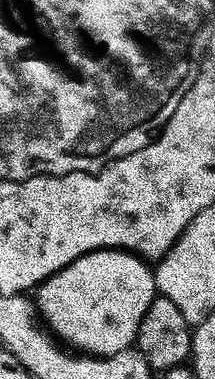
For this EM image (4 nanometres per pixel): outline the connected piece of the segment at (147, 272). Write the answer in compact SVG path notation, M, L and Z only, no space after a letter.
M91 250L89 254L78 256L35 287L35 294L34 310L43 325L65 347L88 356L107 356L129 349L136 341L146 308L150 308L152 301L158 297L153 267L139 255L130 254L127 250Z

